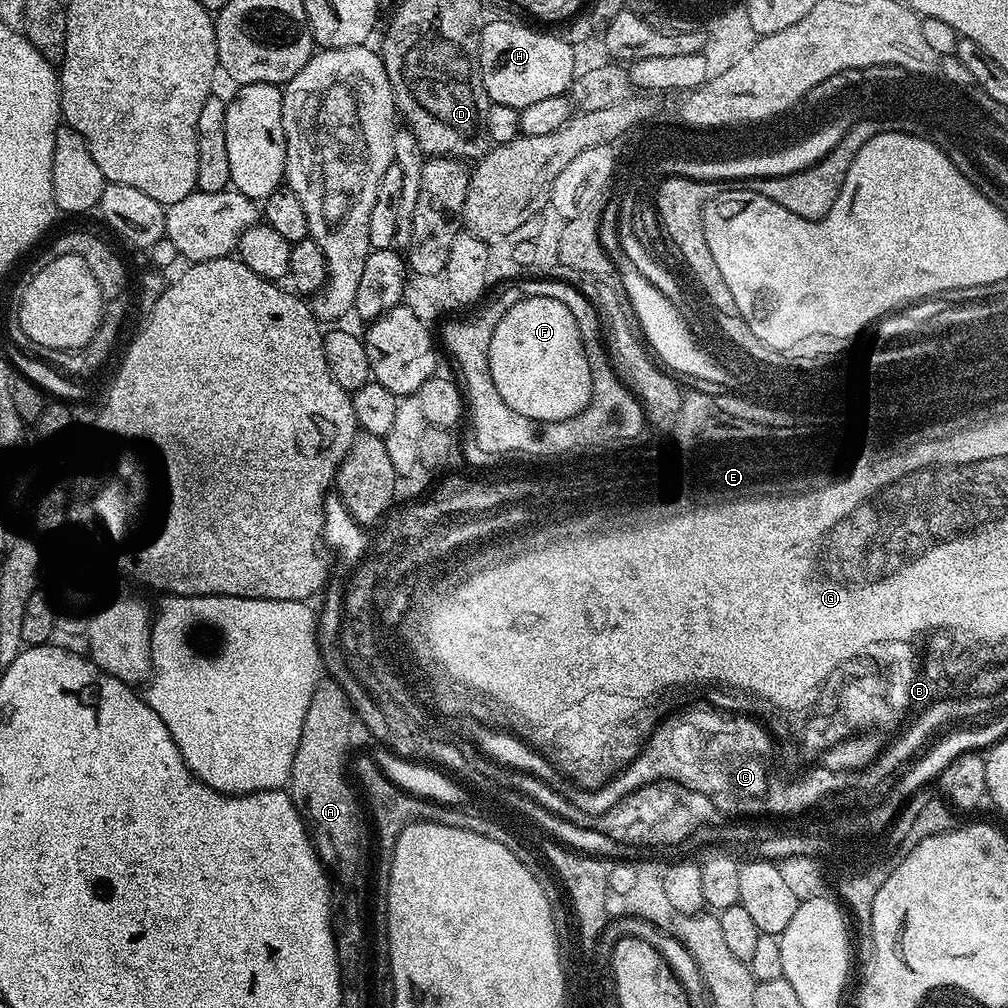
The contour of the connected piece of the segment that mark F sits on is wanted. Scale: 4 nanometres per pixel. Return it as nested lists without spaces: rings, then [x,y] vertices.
[[[527,297],[502,314],[490,340],[489,365],[493,370],[508,368],[504,373],[499,373],[498,394],[507,406],[530,420],[558,422],[574,418],[591,401],[591,368],[579,336],[578,323],[574,320],[574,314],[554,298]]]

